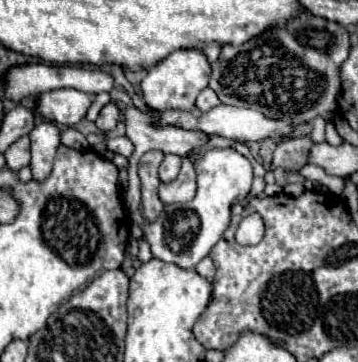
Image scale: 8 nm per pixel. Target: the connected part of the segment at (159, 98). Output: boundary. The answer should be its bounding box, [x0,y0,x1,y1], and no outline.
[140,50,210,110]

